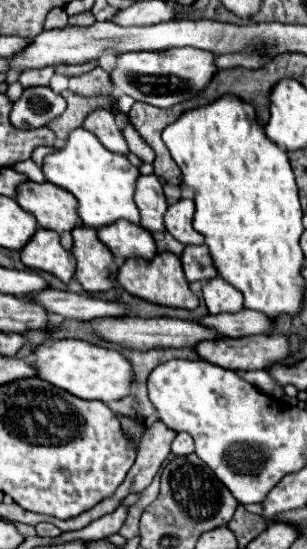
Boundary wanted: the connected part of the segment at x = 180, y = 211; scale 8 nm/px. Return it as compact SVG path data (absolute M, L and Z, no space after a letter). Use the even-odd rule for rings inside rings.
M181 198L177 200L175 204L171 204L167 208L167 214L165 214L165 226L167 226L167 232L171 236L175 236L179 242L183 244L203 244L205 242L205 236L199 234L191 222L193 222L193 212L195 212L195 204L193 200L187 200L187 198Z

